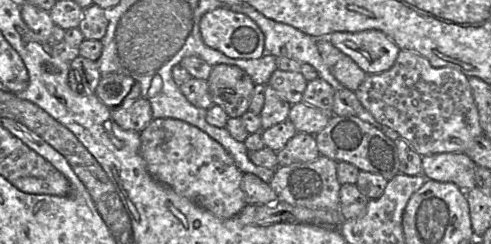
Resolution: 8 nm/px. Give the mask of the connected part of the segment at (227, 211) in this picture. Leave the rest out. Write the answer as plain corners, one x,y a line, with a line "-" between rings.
175,118
152,119
140,131
140,154
151,177
216,217
235,217
245,206
243,173
232,156
199,128

